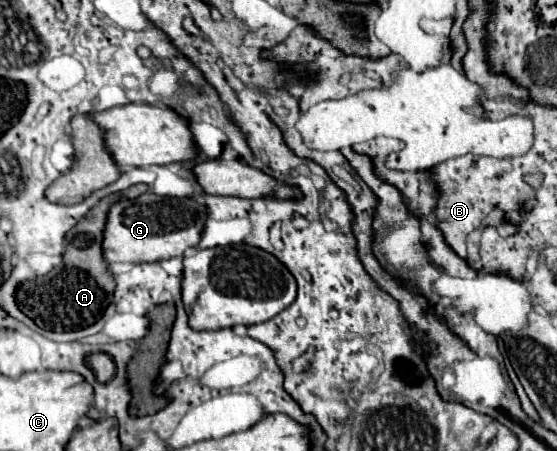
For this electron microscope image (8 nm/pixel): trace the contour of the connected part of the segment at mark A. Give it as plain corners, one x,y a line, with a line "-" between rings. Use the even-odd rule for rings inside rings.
118,194
102,198
90,212
66,234
64,248
64,270
56,270
56,274
42,276
36,280
24,280
16,290
18,308
36,322
36,326
44,330
78,330
94,324
104,308
110,304
110,296
114,292
114,278
108,272
106,260
102,256
102,228
106,222
108,206
118,200

